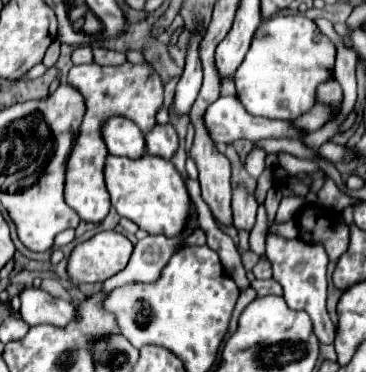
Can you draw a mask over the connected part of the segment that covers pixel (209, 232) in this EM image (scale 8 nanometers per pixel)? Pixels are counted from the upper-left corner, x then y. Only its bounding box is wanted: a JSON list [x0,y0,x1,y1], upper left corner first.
[185,177,240,268]

